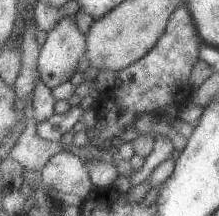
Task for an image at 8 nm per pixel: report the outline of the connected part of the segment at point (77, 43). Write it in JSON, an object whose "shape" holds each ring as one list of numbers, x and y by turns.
{"shape":[[64,17,47,32,37,59,41,80,49,89,72,79,85,66,86,36,77,28,75,17]]}

